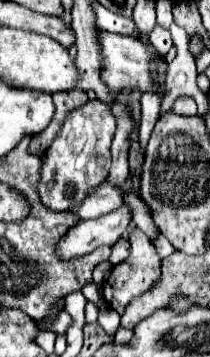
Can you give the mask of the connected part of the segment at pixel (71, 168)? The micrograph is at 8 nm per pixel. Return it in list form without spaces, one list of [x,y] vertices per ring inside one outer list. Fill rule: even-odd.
[[[100,98],[88,100],[84,106],[76,108],[64,128],[58,132],[52,146],[46,150],[46,158],[42,160],[42,180],[38,184],[40,200],[46,208],[64,212],[72,208],[72,204],[80,204],[80,196],[104,182],[110,164],[110,142],[116,132],[116,118],[112,108]]]

